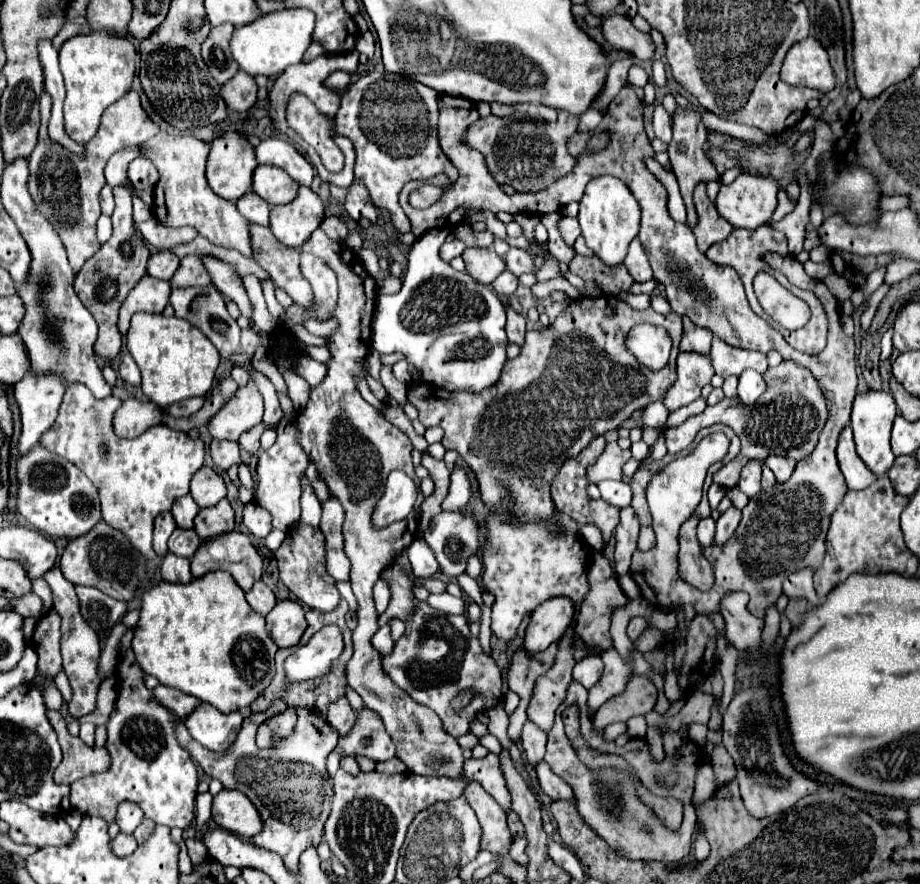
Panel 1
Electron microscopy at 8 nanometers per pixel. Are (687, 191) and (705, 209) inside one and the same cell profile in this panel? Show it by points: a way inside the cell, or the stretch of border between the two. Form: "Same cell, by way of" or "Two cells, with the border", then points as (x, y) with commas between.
Two cells, with the border (692, 229), (695, 227), (695, 225), (697, 225), (699, 221), (697, 211), (695, 208), (695, 203), (693, 201), (694, 192)

